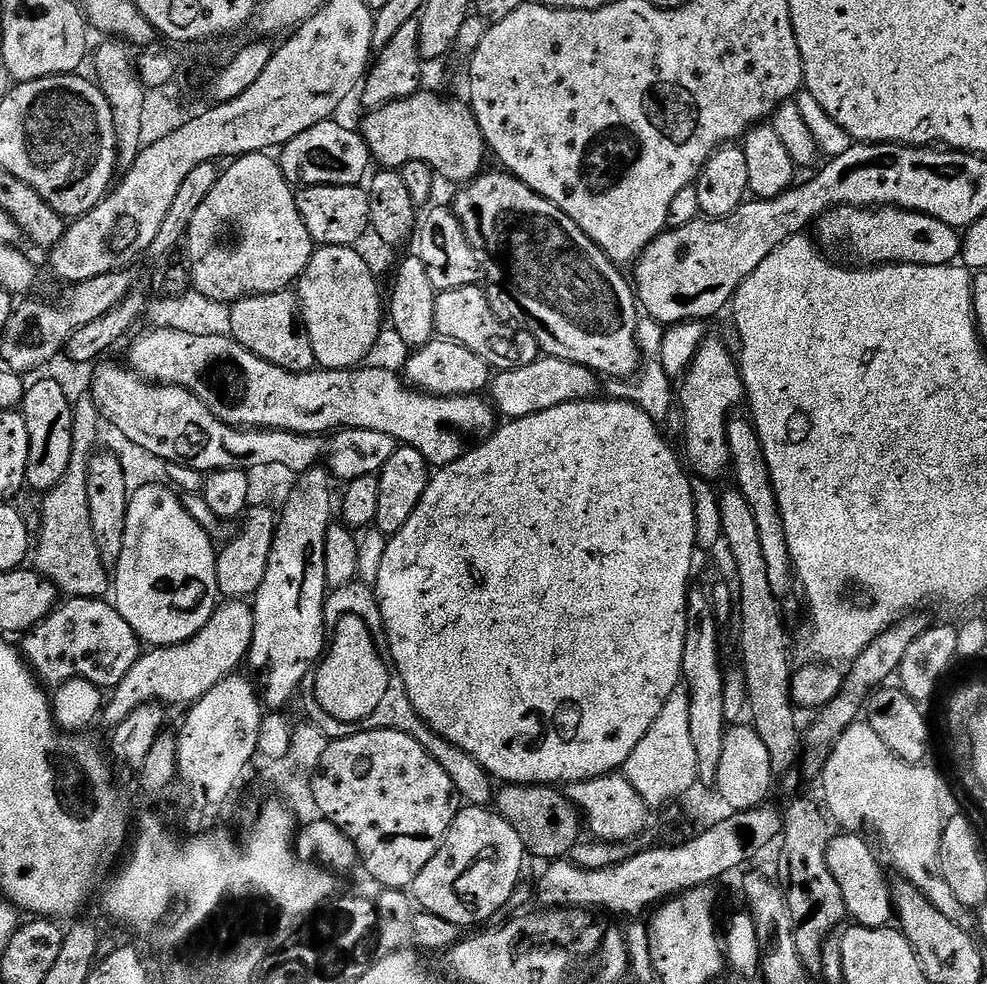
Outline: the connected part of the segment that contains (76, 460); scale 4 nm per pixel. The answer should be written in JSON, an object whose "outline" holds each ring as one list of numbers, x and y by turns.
{"outline":[[91,399,75,401,70,466,62,482,58,482,58,486,51,488,43,497,44,521,40,524,40,541,37,544,35,541,34,544,34,560,36,556,37,564,35,567,47,576,57,589,65,588,67,595,72,598,104,598,110,592,110,572,100,561,98,542,94,538,90,522,90,502,86,494,88,462,92,459,100,439,101,423,101,415,96,411]]}

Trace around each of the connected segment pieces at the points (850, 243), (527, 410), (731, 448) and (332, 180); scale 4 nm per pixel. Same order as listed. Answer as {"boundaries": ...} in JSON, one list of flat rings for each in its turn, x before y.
{"boundaries":[[[851,206,831,208,816,221,814,231,814,240,821,252,852,266,942,266,952,264,955,256,957,259,962,252,962,236,957,229,938,218,927,216,925,212,910,212,907,208,895,206,877,206,873,209]],[[545,355,544,360,540,359,533,359,527,364,501,371,497,375,501,376,492,384,490,400,501,417,508,420,521,420,530,414,538,414,542,410,574,403,576,400,590,400,597,395,597,373,580,364,559,360,557,356]],[[729,419,727,426,727,446,729,465,734,484,746,498,753,511,754,520,758,527,758,538,762,545,762,556,766,560,767,578,770,590,774,591,777,599,784,599,794,588,794,569,789,556,789,546,786,542,785,522,778,506,776,491,770,478,769,467,766,464,765,452,761,440,757,436,755,425,749,419]],[[339,119,324,120,318,126,310,126,310,130,302,130,302,134,298,134,298,138,291,140,289,144,283,145,282,151,278,156,280,169,284,171,289,185,292,186,326,186,333,184,334,186,350,186,351,184,359,185,360,179,364,175,367,177,368,164,370,165,370,153,368,144,365,143,359,131,351,132,344,124,339,124]]]}

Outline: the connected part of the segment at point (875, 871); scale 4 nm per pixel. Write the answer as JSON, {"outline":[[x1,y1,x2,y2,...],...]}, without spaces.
{"outline":[[860,834,833,835,828,841,828,865,830,874,842,886,842,898,844,905,848,908,848,916,851,917,859,927,883,928,891,925,894,920,894,909,892,907,893,889,888,888,888,880,872,853,872,848,860,837]]}

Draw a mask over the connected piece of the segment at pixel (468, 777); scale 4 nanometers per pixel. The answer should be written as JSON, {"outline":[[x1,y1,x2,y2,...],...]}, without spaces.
{"outline":[[398,678,389,683,386,695,382,697,382,702,378,702,378,710,374,710,372,716,367,716,362,722,363,731,369,732,375,728,395,728,398,732,406,732,413,736,419,744,424,745,424,749,430,753,438,754,440,765,450,774,454,782,457,793,461,797,465,796,467,803,472,806,488,806,494,800,493,777,488,775,488,771,481,766,473,756,464,755,460,748,451,747,446,740,440,739,440,735,433,728,425,724,422,717,416,715,414,706,406,694,406,686]]}

